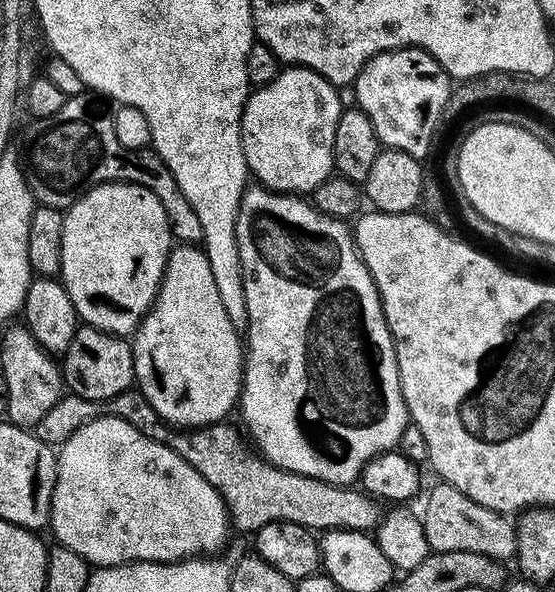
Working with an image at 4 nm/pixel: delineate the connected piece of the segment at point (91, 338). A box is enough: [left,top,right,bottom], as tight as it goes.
[62,324,136,402]

